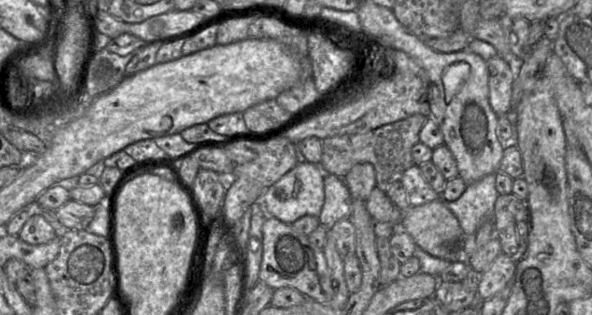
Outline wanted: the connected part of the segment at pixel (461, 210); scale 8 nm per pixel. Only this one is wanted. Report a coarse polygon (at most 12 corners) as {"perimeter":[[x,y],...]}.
{"perimeter":[[496,173],[467,185],[445,202],[464,236],[494,222]]}

